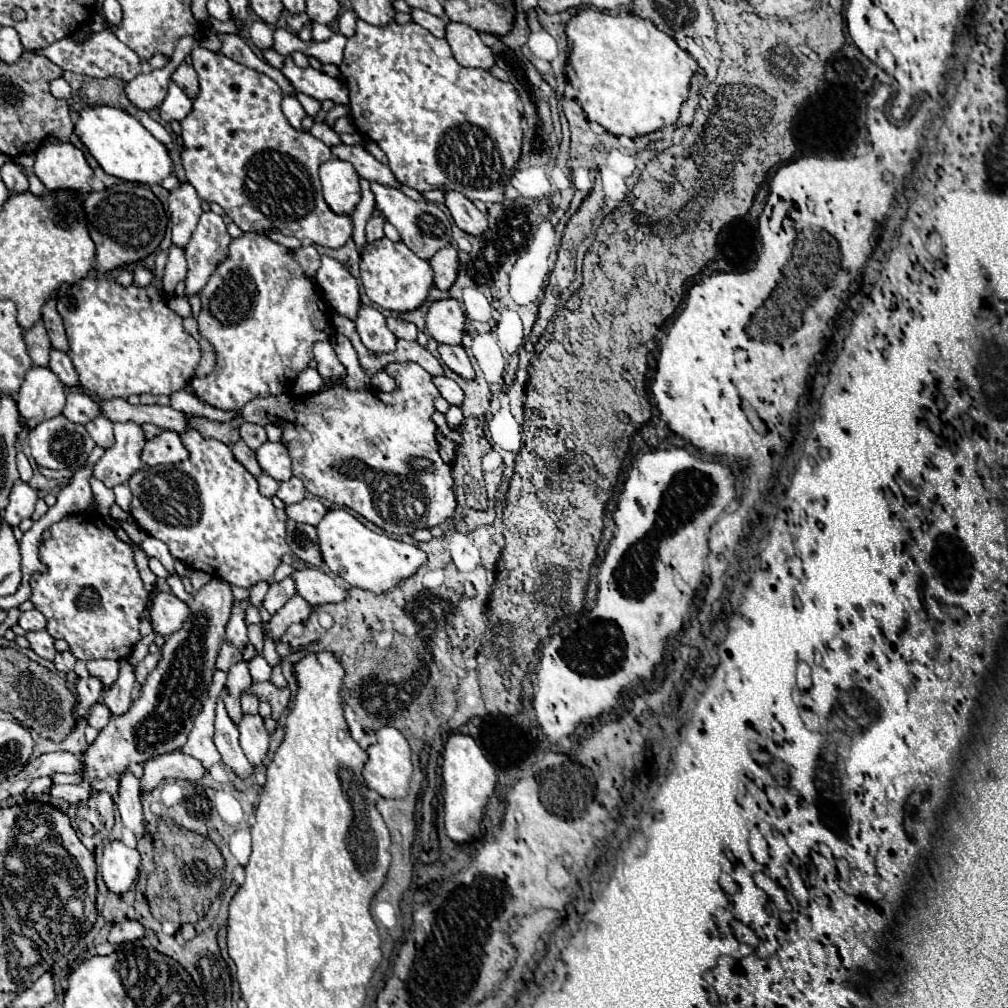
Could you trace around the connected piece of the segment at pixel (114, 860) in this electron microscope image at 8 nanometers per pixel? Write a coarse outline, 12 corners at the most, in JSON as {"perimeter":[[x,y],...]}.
{"perimeter":[[109,841],[99,873],[113,893],[137,877],[137,849]]}

